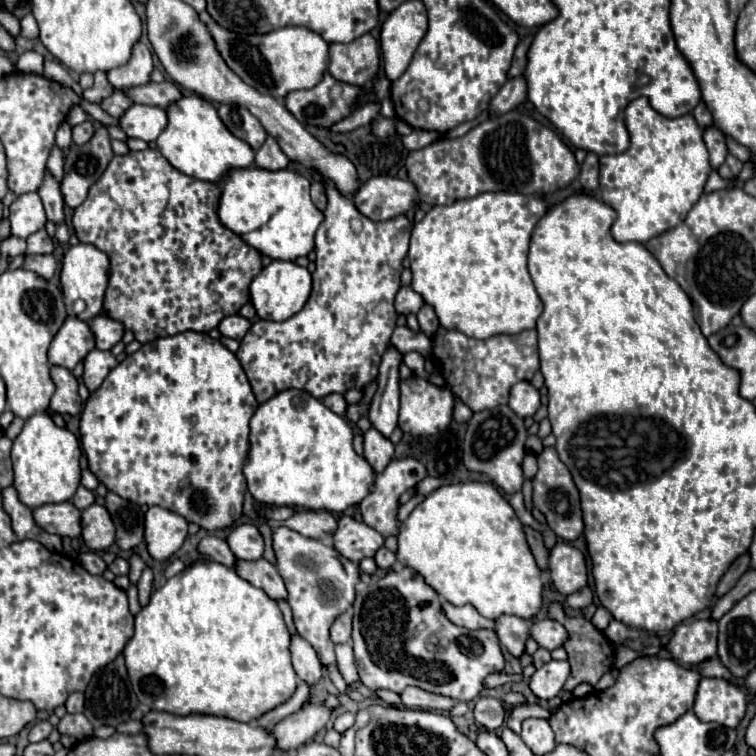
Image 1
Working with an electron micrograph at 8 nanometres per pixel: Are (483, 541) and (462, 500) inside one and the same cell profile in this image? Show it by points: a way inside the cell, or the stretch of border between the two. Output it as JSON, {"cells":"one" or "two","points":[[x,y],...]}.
{"cells":"one","points":[[486,534]]}

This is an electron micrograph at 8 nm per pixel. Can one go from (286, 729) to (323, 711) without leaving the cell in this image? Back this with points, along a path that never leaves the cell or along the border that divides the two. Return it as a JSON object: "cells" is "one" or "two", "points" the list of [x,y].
{"cells":"one","points":[[305,726]]}

